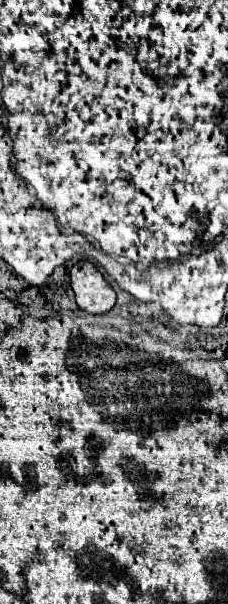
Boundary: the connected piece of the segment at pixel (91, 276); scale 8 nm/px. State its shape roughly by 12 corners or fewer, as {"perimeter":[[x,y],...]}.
{"perimeter":[[90,260],[70,270],[76,304],[88,314],[114,308],[116,292]]}

